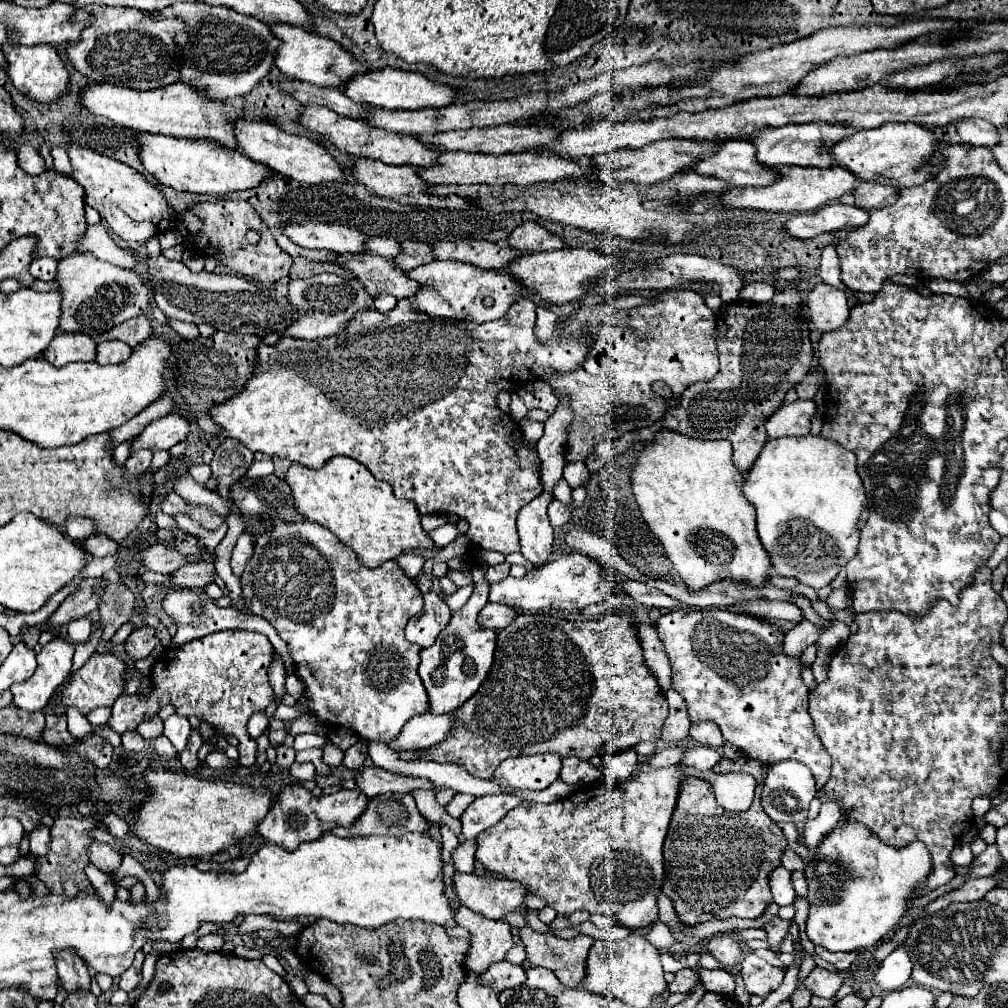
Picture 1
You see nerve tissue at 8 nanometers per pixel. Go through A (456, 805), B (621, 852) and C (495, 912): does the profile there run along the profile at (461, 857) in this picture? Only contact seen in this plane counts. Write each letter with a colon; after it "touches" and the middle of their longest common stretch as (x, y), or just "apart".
A: apart
B: touches (476, 849)
C: touches (464, 872)

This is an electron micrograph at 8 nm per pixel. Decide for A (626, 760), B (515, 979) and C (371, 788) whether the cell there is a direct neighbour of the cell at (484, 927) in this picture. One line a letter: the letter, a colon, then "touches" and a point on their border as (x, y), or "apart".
A: apart
B: touches (490, 965)
C: apart

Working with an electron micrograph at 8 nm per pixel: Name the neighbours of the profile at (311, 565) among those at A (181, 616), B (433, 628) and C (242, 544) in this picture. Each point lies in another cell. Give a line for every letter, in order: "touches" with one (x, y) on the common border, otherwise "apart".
A: touches (278, 636)
B: touches (408, 621)
C: touches (251, 556)

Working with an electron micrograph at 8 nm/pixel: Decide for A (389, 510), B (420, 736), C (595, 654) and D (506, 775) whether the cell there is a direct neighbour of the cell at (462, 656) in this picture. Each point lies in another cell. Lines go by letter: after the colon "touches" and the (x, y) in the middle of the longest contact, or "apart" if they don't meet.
A: apart
B: touches (441, 713)
C: touches (486, 677)
D: apart

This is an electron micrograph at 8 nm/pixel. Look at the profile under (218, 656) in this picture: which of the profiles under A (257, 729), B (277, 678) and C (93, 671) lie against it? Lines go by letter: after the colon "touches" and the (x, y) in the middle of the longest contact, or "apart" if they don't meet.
A: touches (247, 722)
B: touches (269, 678)
C: touches (115, 700)

